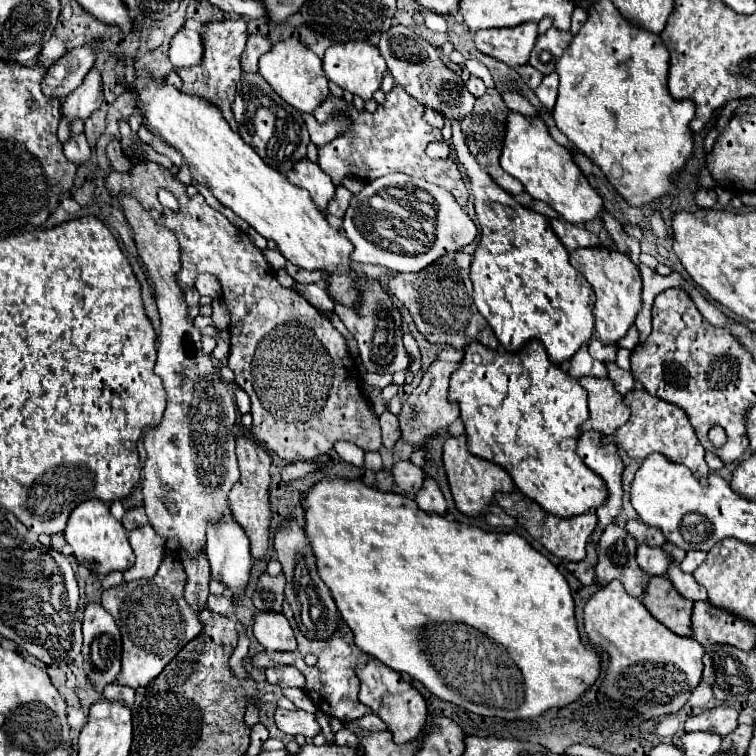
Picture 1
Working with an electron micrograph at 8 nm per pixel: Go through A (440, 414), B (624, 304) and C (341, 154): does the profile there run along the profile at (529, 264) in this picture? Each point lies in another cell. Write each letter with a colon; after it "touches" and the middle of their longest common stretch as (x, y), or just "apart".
A: apart
B: touches (591, 287)
C: touches (459, 165)

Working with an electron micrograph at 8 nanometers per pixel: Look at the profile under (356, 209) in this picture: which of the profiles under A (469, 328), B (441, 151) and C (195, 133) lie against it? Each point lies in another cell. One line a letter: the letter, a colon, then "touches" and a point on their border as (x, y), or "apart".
A: touches (420, 269)
B: apart
C: touches (351, 243)

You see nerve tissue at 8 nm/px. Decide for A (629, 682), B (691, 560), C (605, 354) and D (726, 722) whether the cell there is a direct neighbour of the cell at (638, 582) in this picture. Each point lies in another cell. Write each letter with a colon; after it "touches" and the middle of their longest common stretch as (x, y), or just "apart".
A: touches (623, 587)
B: apart
C: apart
D: apart

